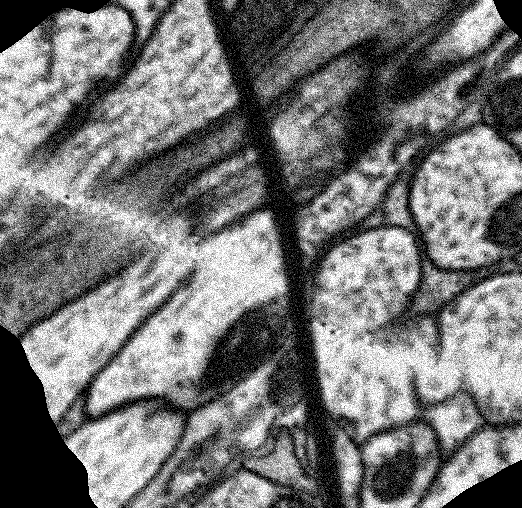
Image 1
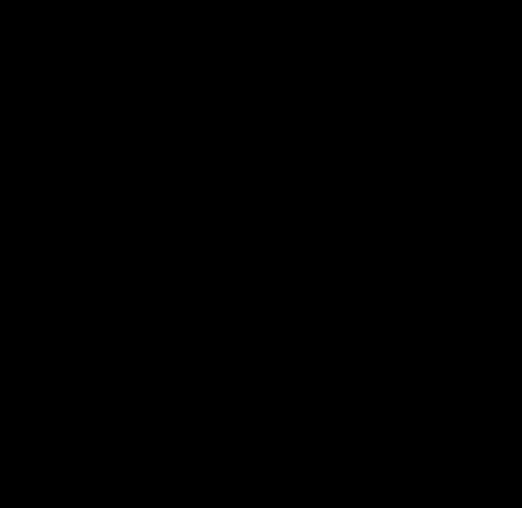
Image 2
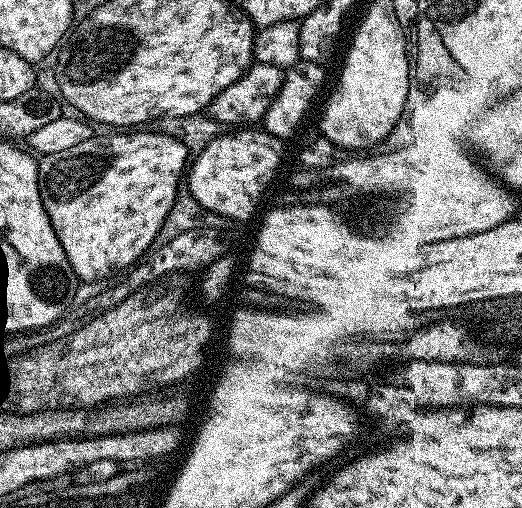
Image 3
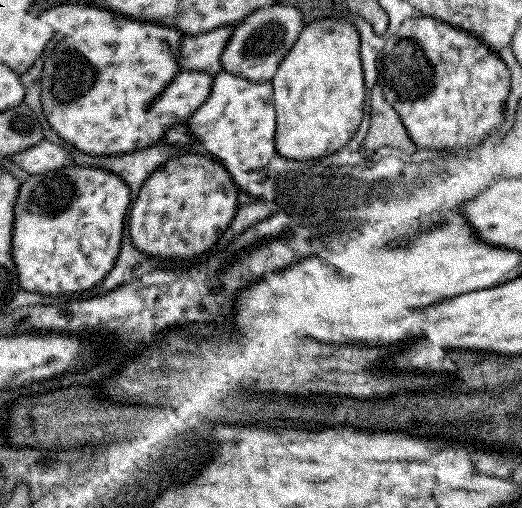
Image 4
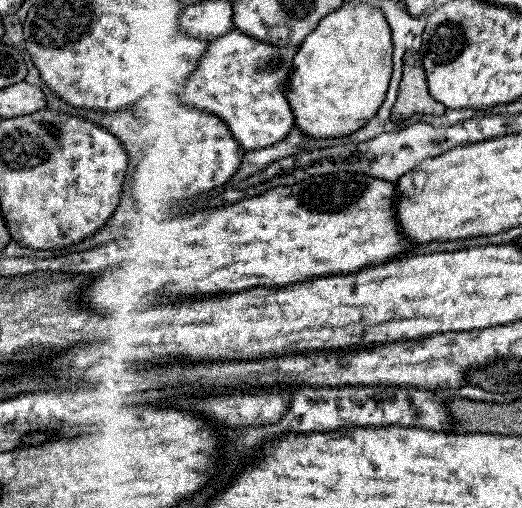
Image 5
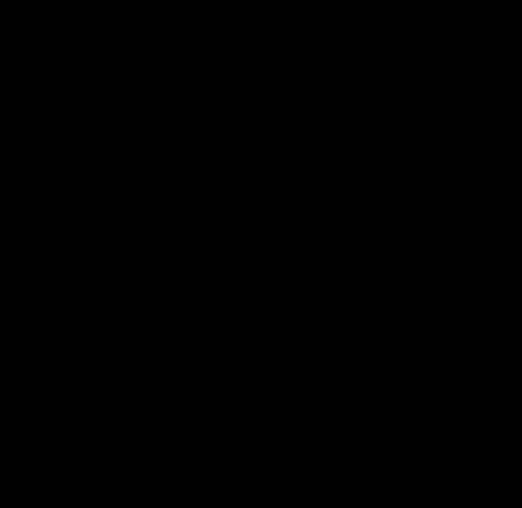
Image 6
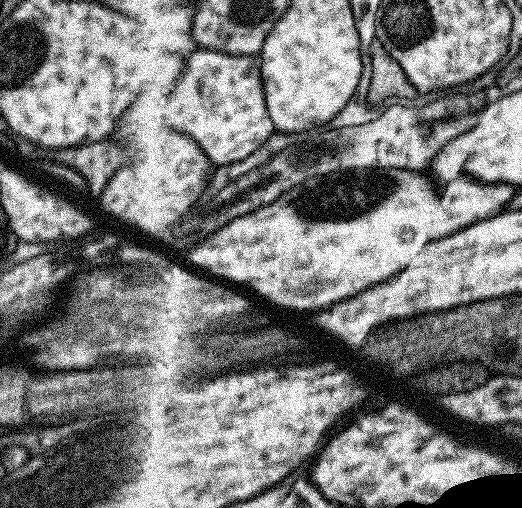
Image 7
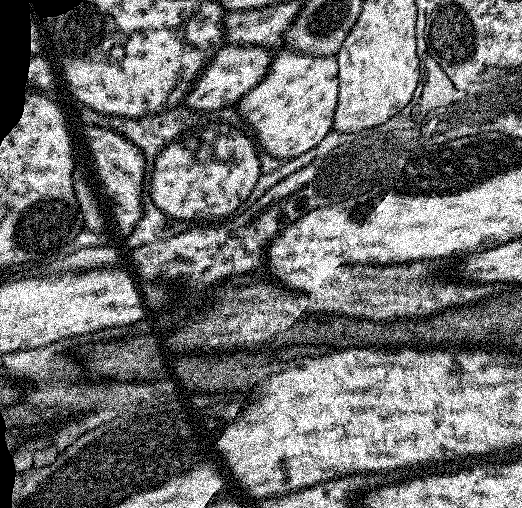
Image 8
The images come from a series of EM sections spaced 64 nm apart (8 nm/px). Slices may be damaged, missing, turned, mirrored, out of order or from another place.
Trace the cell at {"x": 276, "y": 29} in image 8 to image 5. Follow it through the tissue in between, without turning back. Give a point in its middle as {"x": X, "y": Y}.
{"x": 209, "y": 19}

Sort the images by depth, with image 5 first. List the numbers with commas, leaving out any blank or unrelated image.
5, 3, 7, 1, 4, 8

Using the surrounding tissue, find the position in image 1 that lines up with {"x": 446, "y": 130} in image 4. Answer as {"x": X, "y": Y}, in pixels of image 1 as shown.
{"x": 228, "y": 503}

